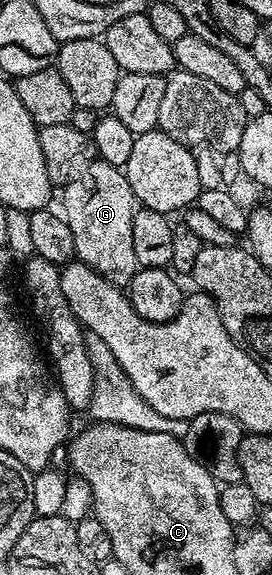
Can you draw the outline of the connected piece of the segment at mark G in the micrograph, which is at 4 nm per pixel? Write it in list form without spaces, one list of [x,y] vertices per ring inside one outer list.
[[[96,161],[79,179],[66,184],[62,214],[73,231],[75,259],[106,275],[116,285],[126,285],[134,277],[139,262],[133,253],[133,217],[137,200],[126,174],[120,168]]]

